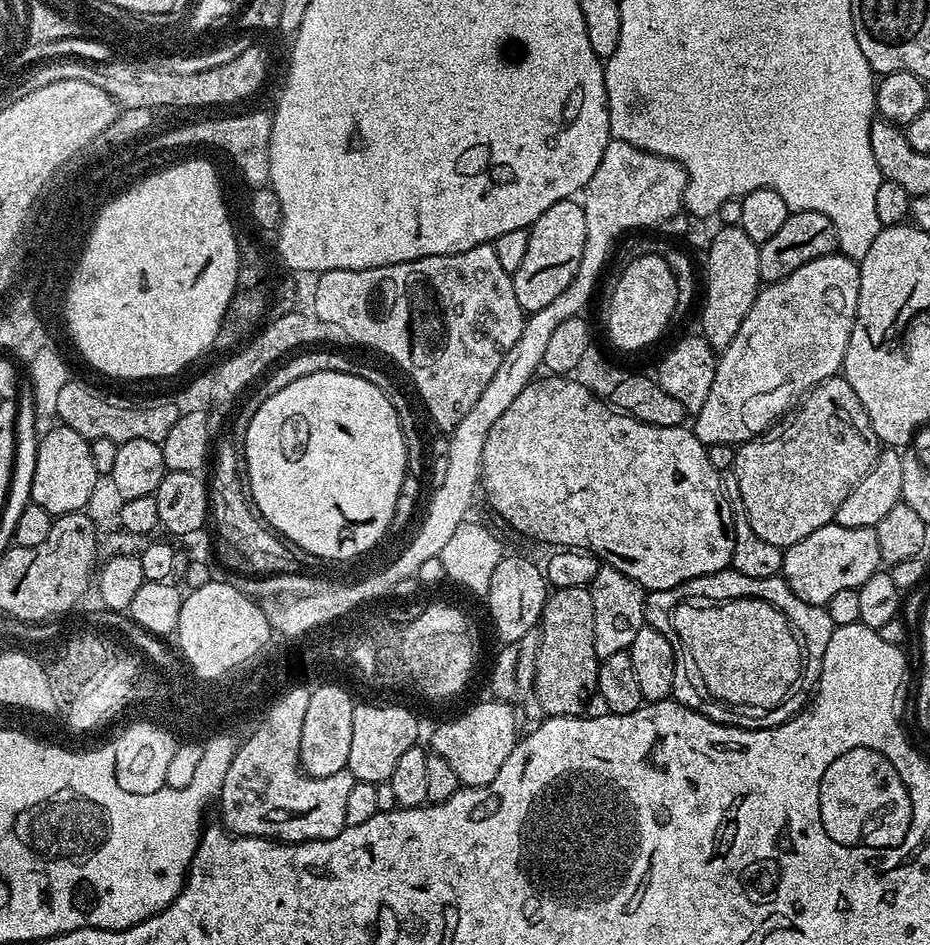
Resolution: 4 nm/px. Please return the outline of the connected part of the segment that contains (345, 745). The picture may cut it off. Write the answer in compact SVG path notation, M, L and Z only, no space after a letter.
M320 682L311 689L310 703L306 706L306 718L302 722L300 743L300 767L308 776L326 778L330 774L345 771L350 758L350 742L354 735L354 710L357 701L340 682Z

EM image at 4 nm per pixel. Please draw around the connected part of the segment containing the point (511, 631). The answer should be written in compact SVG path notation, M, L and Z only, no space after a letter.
M504 554L494 566L486 595L488 612L492 615L492 624L500 642L509 644L514 642L514 638L522 638L522 634L533 631L541 621L549 593L550 585L535 560L527 561L525 557Z

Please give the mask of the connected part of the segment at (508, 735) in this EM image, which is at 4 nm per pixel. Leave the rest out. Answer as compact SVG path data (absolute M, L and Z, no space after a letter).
M487 699L474 705L469 712L438 725L432 732L431 751L446 758L447 765L454 770L461 785L469 788L485 788L487 784L494 782L494 774L502 770L502 762L506 762L506 758L510 758L510 754L516 749L517 709L502 700Z

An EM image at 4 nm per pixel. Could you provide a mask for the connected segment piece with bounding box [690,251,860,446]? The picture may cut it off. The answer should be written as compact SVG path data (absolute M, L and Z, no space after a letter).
M839 251L832 252L822 258L814 258L814 262L806 262L806 266L798 266L794 274L786 274L784 280L779 280L773 284L761 287L760 293L754 298L754 306L750 306L750 314L742 318L742 326L738 326L738 334L734 334L734 342L726 346L719 353L716 369L714 370L714 386L710 386L710 394L706 398L702 410L694 413L694 422L691 421L690 427L698 439L705 446L709 444L732 444L733 442L743 442L745 440L755 440L763 437L764 432L783 412L791 413L794 405L809 390L822 383L826 378L837 375L844 367L846 358L846 346L850 342L850 334L854 326L856 317L856 307L858 306L858 286L860 285L860 266L857 261L850 259L849 256L841 254Z

